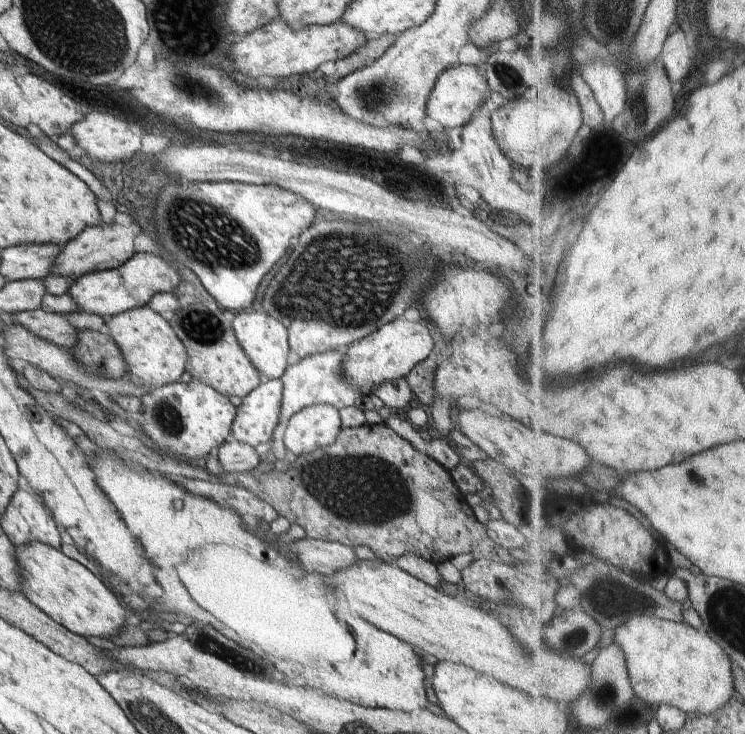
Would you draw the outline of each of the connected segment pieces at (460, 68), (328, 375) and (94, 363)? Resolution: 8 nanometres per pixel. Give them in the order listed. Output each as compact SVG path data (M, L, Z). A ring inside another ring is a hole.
M456 64L444 70L436 80L436 85L430 92L430 97L426 102L426 115L437 121L444 130L454 127L464 127L472 118L474 110L478 110L492 91L489 89L484 76L478 72L476 66L465 66Z
M344 350L326 351L300 359L298 364L288 366L281 376L283 395L281 400L280 420L286 424L298 411L310 405L332 405L340 410L344 407L359 405L362 395L341 376L341 360Z
M82 329L77 334L76 344L68 350L88 373L105 379L120 379L126 375L124 355L106 331Z

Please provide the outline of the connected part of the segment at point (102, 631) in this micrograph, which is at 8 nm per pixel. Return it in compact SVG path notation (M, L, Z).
M40 541L14 548L17 568L20 570L20 591L54 622L78 636L99 636L107 639L112 639L126 626L128 610L106 588L101 578L95 576L86 566L68 557L61 549Z

